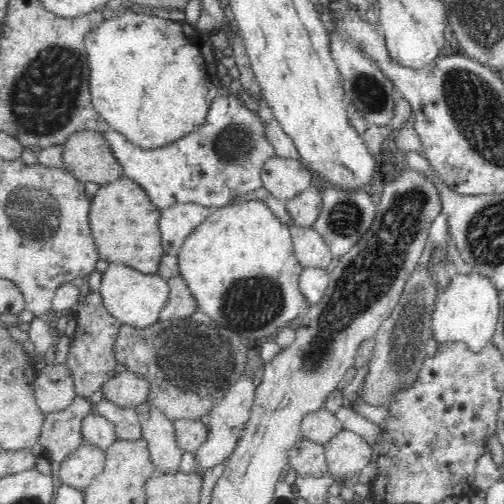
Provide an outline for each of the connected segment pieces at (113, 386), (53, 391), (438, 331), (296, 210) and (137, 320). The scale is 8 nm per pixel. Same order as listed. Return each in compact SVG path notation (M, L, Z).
M126 370L114 375L104 384L102 391L112 402L136 408L147 402L150 389L151 384L145 377Z
M57 362L36 370L33 389L35 401L45 413L66 408L77 395L70 367Z
M472 269L469 274L453 273L436 294L431 329L436 340L462 340L473 350L480 350L497 331L499 288L485 274Z
M318 181L312 184L308 190L286 203L286 207L292 215L294 224L312 227L323 208L322 192Z
M122 262L109 263L103 272L101 287L98 291L112 317L115 317L120 324L138 328L157 324L170 296L168 281L162 275L159 273L144 274Z

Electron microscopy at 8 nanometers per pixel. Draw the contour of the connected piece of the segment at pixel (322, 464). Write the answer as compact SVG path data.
M301 438L290 448L288 467L297 471L297 476L326 477L330 473L325 445Z

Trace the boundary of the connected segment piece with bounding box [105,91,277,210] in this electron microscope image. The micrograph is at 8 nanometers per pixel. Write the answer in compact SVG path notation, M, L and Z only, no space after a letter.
M229 91L228 94L212 98L204 120L195 126L194 130L160 148L142 148L119 132L112 129L105 132L116 158L123 166L125 177L142 186L149 200L158 209L166 209L175 203L195 203L213 209L229 206L236 198L263 187L263 166L267 160L277 156L274 144L267 139L266 127L267 122L262 116L252 114L250 108L236 94Z

